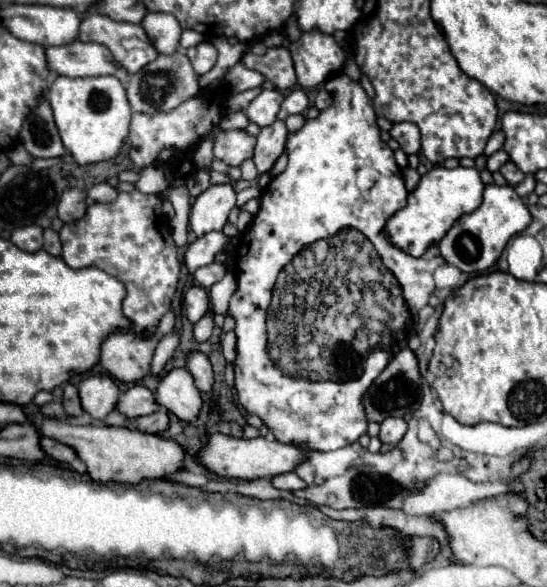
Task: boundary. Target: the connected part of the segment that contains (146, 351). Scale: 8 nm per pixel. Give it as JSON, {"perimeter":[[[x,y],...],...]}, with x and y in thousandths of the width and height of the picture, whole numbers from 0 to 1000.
{"perimeter":[[[309,528],[283,566],[280,576],[250,576],[239,566],[199,569],[185,586],[181,620],[221,651],[250,651],[272,634],[280,596],[287,583],[320,559],[320,535]]]}

